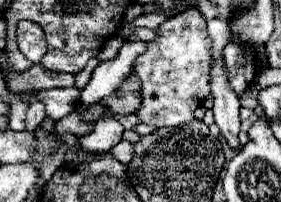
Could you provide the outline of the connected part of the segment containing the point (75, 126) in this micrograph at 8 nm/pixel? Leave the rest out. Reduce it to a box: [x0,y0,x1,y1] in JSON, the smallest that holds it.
[57,109,93,137]

